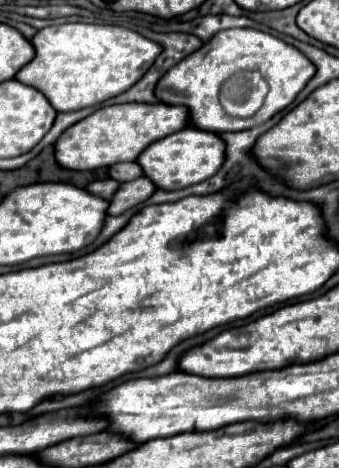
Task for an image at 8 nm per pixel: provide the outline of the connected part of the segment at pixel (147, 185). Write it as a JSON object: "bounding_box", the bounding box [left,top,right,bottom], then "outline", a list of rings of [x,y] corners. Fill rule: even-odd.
{"bounding_box":[108,177,156,215],"outline":[[[138,177],[134,181],[122,183],[110,201],[108,215],[120,215],[120,213],[144,203],[154,191],[156,191],[156,185],[148,177]]]}

